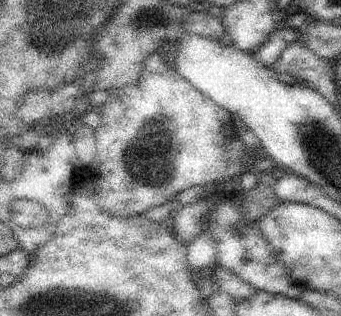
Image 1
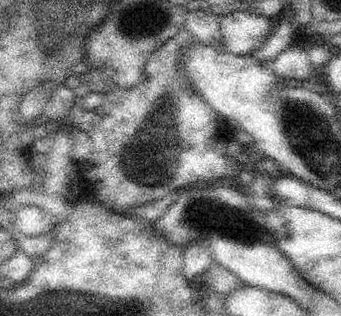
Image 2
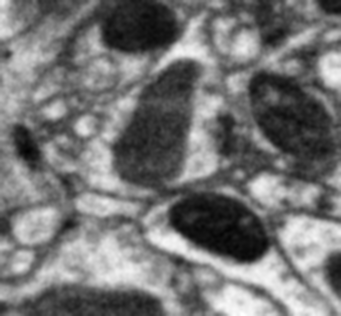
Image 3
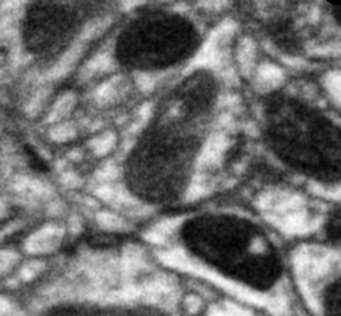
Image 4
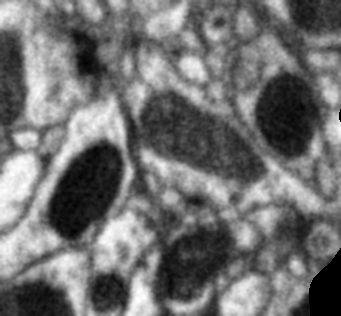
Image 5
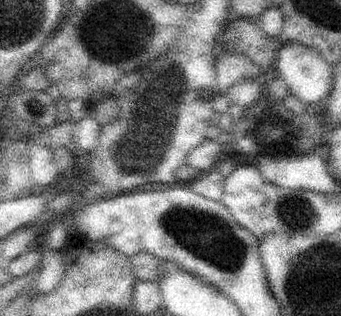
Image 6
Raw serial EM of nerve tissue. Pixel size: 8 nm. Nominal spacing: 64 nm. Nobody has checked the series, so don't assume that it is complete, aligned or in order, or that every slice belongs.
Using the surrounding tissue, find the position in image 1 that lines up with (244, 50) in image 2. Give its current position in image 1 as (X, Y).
(249, 49)

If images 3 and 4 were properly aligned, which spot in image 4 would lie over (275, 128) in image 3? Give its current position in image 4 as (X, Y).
(294, 148)

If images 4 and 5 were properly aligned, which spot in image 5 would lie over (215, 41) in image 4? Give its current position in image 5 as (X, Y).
(286, 182)

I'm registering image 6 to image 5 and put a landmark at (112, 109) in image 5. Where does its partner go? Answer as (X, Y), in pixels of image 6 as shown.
(124, 209)

